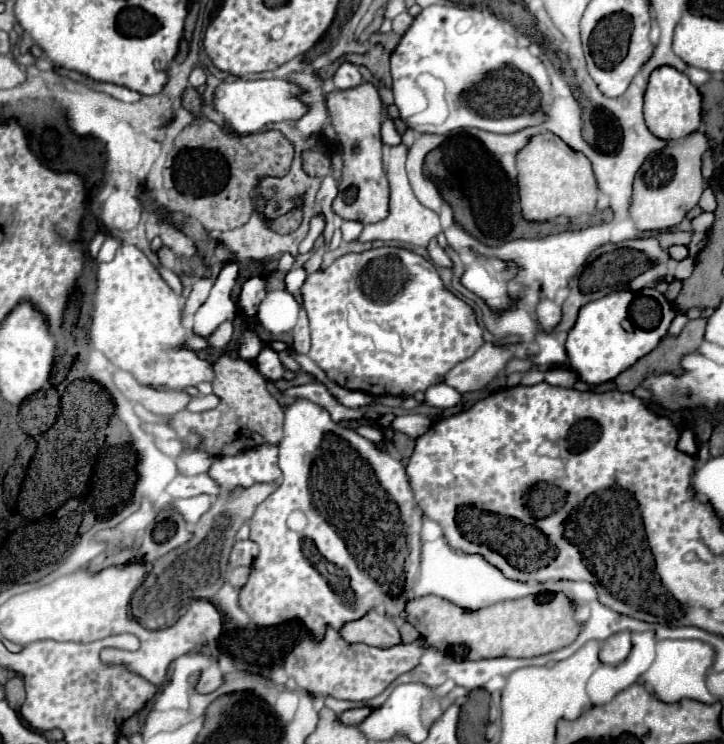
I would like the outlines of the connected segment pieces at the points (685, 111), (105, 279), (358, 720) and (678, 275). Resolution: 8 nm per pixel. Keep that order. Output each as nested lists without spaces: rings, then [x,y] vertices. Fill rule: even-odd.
[[[659,67],[651,73],[645,91],[645,121],[649,131],[663,141],[683,139],[701,127],[701,95],[687,75],[673,67]]]
[[[121,245],[111,263],[99,265],[91,317],[91,345],[113,365],[135,375],[141,383],[161,389],[179,391],[203,381],[213,381],[213,363],[185,347],[187,335],[181,297],[165,283],[141,249],[135,245]],[[165,375],[179,375],[181,379],[161,379]]]
[[[357,707],[357,709],[351,709],[351,711],[345,711],[343,715],[341,715],[341,721],[345,723],[345,725],[361,725],[371,713],[373,713],[375,709],[373,707]]]
[[[687,257],[687,259],[683,259],[683,261],[679,261],[679,263],[677,263],[677,267],[675,267],[673,275],[675,275],[675,279],[683,281],[683,279],[687,279],[687,277],[693,273],[693,269],[695,269],[695,259]]]

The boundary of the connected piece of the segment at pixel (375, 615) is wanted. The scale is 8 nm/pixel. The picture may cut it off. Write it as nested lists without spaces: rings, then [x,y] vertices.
[[[371,611],[371,615],[365,615],[355,623],[347,623],[347,627],[341,631],[341,637],[347,643],[365,643],[379,649],[389,649],[403,643],[393,619],[387,619],[379,611]]]

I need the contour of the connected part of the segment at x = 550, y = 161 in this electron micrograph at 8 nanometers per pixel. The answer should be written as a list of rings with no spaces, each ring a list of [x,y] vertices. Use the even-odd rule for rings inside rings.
[[[545,133],[533,137],[527,147],[517,153],[517,171],[521,213],[527,221],[541,223],[551,221],[559,215],[579,217],[595,211],[599,189],[591,163],[583,153],[567,147],[557,135]]]

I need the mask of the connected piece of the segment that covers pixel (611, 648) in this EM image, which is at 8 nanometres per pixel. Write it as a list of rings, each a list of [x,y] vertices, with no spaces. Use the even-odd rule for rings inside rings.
[[[621,631],[621,633],[615,633],[613,637],[609,637],[603,643],[599,659],[605,665],[619,665],[619,663],[623,663],[627,659],[629,651],[631,651],[631,633]]]

